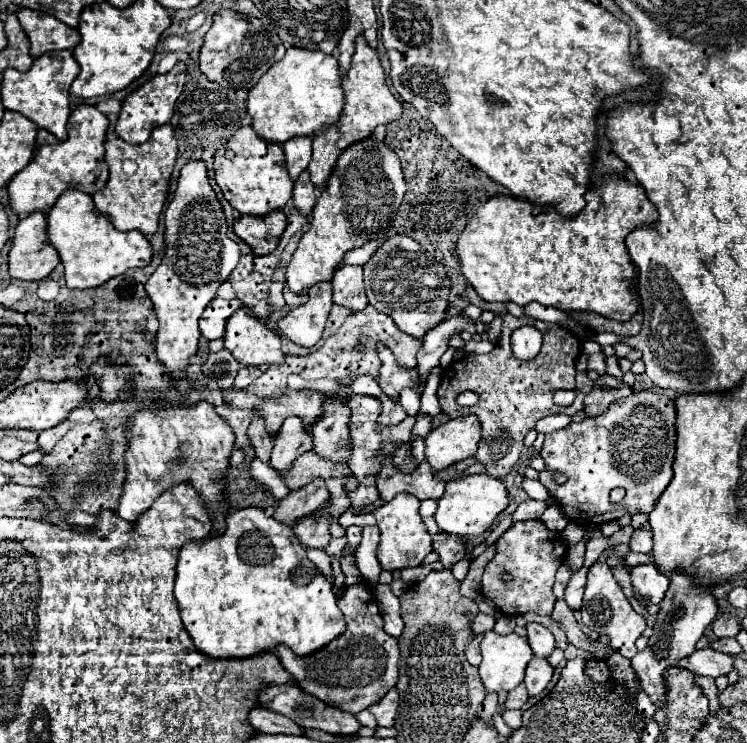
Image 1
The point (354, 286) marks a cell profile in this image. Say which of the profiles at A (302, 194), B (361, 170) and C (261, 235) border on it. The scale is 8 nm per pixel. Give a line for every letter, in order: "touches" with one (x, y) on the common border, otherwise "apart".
A: apart
B: touches (334, 272)
C: apart

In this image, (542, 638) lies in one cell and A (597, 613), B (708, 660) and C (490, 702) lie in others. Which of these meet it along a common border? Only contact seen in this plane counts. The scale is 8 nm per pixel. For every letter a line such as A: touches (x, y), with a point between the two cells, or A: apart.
A: apart
B: apart
C: apart

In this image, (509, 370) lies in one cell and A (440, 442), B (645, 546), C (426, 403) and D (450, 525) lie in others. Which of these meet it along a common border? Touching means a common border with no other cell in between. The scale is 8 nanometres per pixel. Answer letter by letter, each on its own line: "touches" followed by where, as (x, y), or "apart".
A: touches (480, 428)
B: apart
C: touches (436, 391)
D: touches (493, 476)

